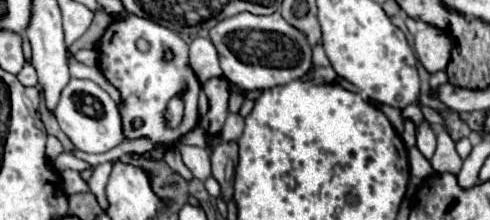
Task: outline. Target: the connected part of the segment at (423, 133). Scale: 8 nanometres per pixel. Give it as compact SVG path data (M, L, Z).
M424 120L424 122L418 126L416 136L418 136L418 150L420 150L426 158L432 158L434 148L436 148L436 134L434 134L434 130L430 128L430 122L428 122L428 120Z

